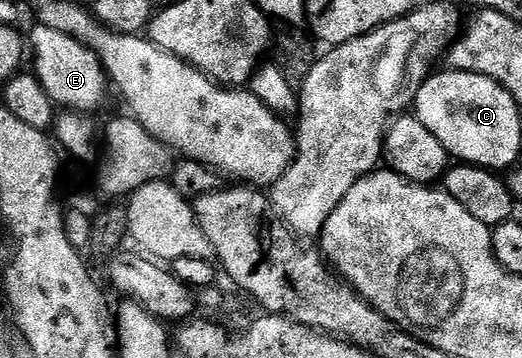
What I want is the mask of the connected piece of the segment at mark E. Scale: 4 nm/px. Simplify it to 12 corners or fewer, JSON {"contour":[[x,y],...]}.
{"contour":[[41,24],[28,34],[33,73],[70,112],[106,102],[102,61]]}

